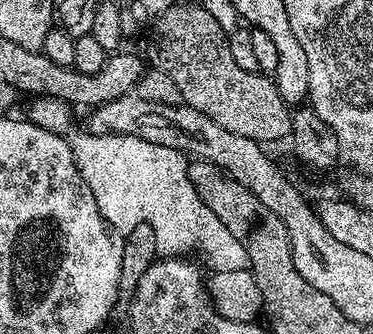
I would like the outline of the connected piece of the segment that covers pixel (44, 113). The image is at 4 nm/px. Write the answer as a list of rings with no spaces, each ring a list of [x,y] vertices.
[[[46,97],[32,98],[30,103],[30,122],[41,129],[49,129],[55,135],[69,136],[75,167],[81,173],[85,185],[89,185],[97,201],[97,209],[107,220],[112,232],[126,233],[132,231],[138,223],[148,223],[153,229],[153,237],[157,237],[157,252],[160,256],[187,257],[192,254],[190,251],[200,251],[207,258],[206,266],[211,266],[212,272],[248,270],[247,254],[241,241],[237,241],[237,237],[233,237],[233,233],[229,233],[229,229],[225,229],[225,225],[217,221],[216,215],[209,213],[209,205],[205,205],[205,201],[197,197],[193,185],[187,182],[188,160],[184,152],[172,147],[153,145],[153,141],[128,135],[94,135],[86,129],[80,129],[70,135],[73,114],[70,103]]]

